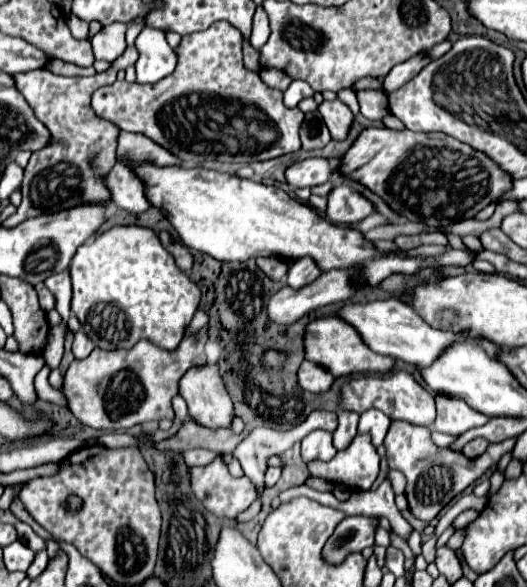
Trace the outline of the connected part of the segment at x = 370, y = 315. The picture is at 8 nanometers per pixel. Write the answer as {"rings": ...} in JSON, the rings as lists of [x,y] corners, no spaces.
{"rings":[[[377,299],[377,301],[369,301],[369,303],[355,303],[355,305],[347,305],[341,309],[339,313],[341,319],[345,319],[347,323],[355,325],[359,335],[363,337],[363,341],[381,355],[389,355],[393,359],[401,359],[405,363],[413,363],[413,365],[431,365],[433,361],[437,361],[437,357],[441,355],[441,351],[445,351],[449,345],[457,343],[457,341],[465,341],[465,343],[475,343],[481,345],[485,349],[485,353],[489,357],[499,359],[499,355],[505,351],[499,345],[493,345],[493,341],[477,341],[475,337],[461,337],[461,333],[449,333],[449,331],[441,331],[441,329],[433,329],[431,325],[425,325],[425,321],[421,321],[421,315],[417,315],[417,311],[405,303],[403,299]]]}

